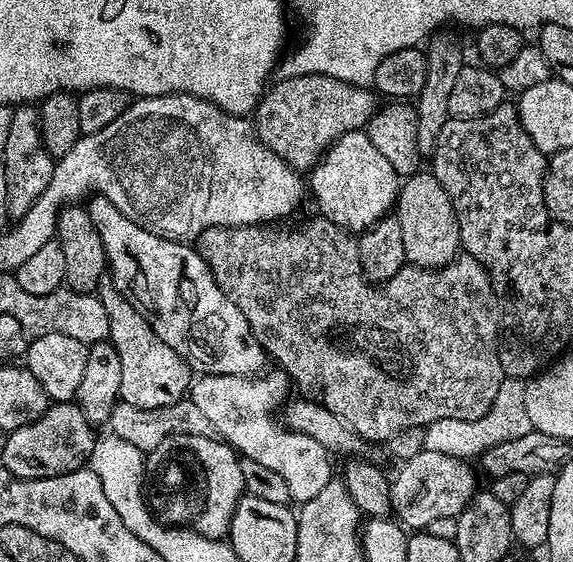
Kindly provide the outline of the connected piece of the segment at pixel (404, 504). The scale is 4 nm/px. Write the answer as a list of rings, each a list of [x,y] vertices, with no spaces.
[[[423,450],[400,467],[391,479],[391,510],[404,528],[427,529],[431,521],[441,517],[456,518],[475,496],[477,471],[466,458]]]

